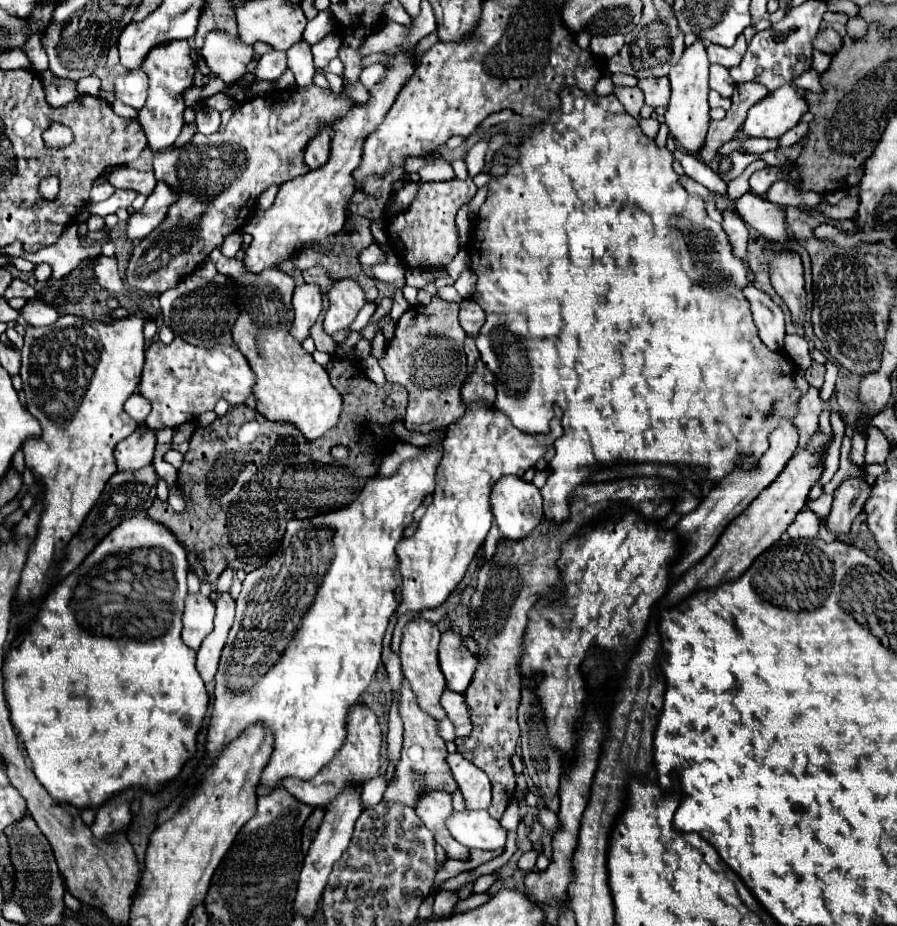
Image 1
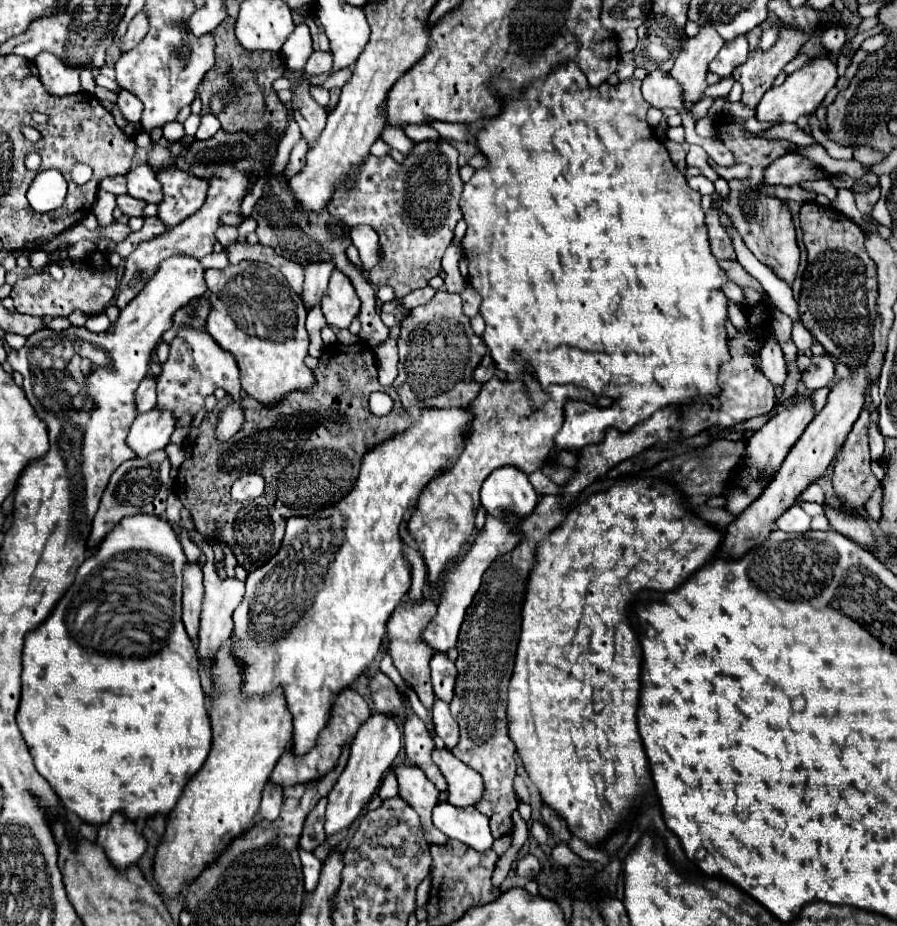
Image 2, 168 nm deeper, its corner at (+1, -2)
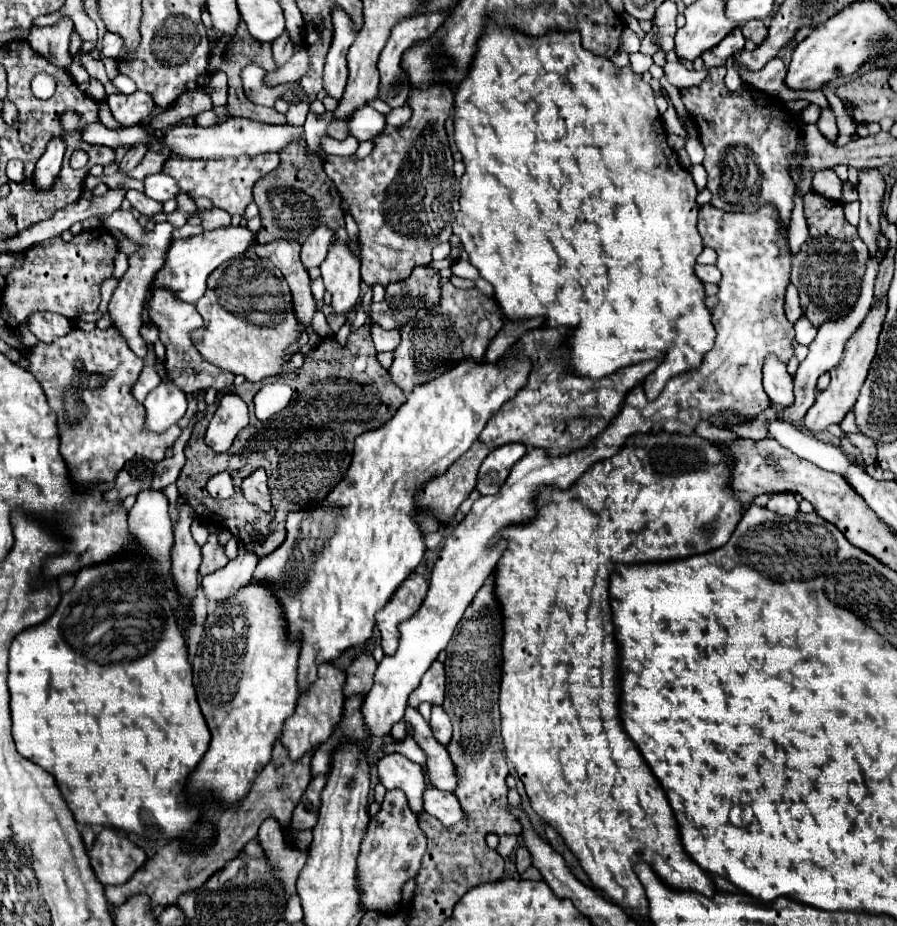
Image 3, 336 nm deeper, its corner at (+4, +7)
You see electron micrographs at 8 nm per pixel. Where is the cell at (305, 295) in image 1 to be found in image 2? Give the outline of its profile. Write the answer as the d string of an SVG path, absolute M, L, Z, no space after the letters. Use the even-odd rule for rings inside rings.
M331 261L309 263L305 265L305 281L303 281L303 301L307 307L315 307L321 303L323 291L327 289L329 275L335 269Z

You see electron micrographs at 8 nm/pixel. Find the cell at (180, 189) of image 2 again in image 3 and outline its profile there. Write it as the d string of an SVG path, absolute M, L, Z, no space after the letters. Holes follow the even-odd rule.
M260 154L260 156L238 156L238 158L170 158L164 164L164 174L172 176L180 188L180 192L188 194L190 198L206 196L218 208L226 210L230 216L244 214L244 208L252 202L252 186L258 178L266 176L278 166L278 154Z

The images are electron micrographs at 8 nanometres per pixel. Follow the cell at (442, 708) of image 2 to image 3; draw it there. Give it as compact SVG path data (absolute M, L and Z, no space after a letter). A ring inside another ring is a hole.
M432 706L432 718L430 718L430 726L432 726L432 732L434 732L434 738L448 746L450 738L452 738L452 722L448 718L448 714L444 712L442 706Z

